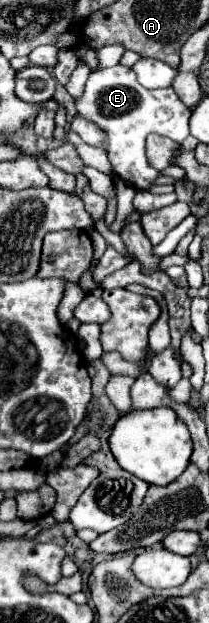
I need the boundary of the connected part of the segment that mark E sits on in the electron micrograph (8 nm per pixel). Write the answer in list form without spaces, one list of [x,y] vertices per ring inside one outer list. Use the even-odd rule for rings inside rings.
[[[115,65],[105,67],[99,71],[93,71],[85,85],[85,95],[75,101],[77,113],[81,117],[87,117],[89,121],[103,127],[109,135],[109,159],[115,167],[115,173],[131,181],[137,189],[149,189],[153,187],[155,179],[161,175],[161,171],[153,169],[145,155],[145,139],[149,133],[159,133],[169,139],[185,139],[189,135],[187,125],[187,107],[177,97],[173,89],[145,89],[135,73],[133,67],[127,65]]]

